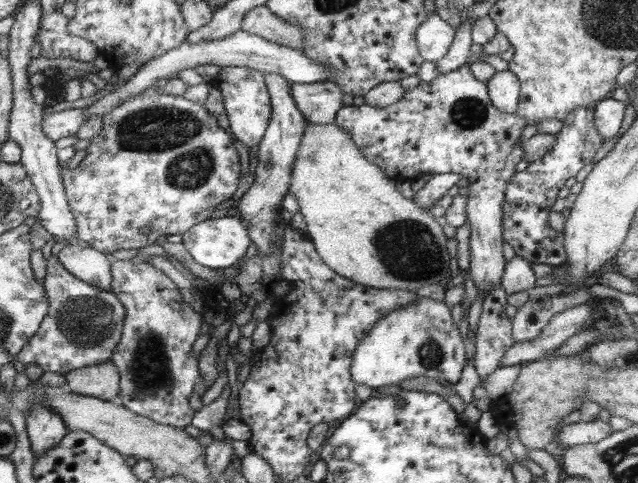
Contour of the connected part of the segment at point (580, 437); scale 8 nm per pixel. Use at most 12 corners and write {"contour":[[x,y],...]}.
{"contour":[[600,419],[569,423],[558,438],[563,445],[599,443],[613,434]]}

